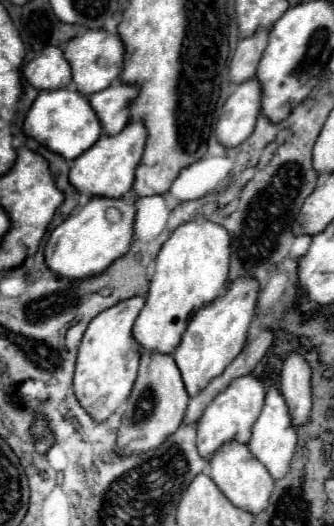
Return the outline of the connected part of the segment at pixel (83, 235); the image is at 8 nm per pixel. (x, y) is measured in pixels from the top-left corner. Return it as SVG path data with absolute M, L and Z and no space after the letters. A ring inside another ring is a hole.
M92 197L76 215L70 215L62 225L58 225L46 245L46 265L64 279L84 279L86 275L102 273L114 259L128 253L134 241L134 217L136 205L124 197ZM116 213L116 219L112 219Z

